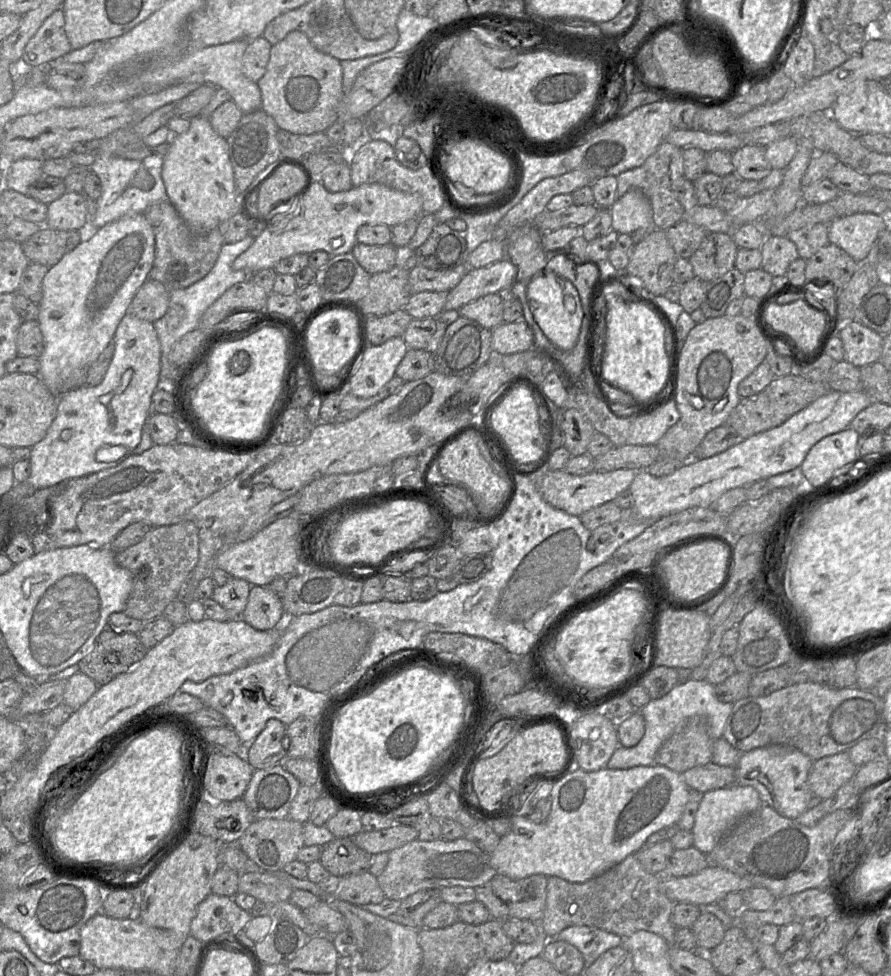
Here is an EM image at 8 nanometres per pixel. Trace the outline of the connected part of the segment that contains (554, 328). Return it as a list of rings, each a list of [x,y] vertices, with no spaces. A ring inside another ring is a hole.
[[[543,271],[527,285],[526,297],[532,316],[545,337],[557,349],[571,351],[577,344],[584,317],[580,297],[574,285],[553,272]]]

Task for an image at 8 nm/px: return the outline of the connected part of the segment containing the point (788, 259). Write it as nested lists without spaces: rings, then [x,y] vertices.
[[[767,235],[761,248],[761,268],[774,276],[784,276],[792,261],[799,257],[796,245],[785,236]]]

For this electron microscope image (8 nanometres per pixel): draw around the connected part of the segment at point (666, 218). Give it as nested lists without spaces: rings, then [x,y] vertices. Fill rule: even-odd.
[[[663,141],[641,166],[627,170],[616,178],[617,199],[622,197],[630,188],[640,188],[643,191],[651,203],[656,229],[666,230],[683,219],[685,209],[676,199],[676,187],[685,179],[681,148]]]

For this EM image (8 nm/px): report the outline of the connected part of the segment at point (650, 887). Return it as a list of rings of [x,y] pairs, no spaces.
[[[631,854],[602,875],[585,883],[548,877],[546,907],[539,925],[548,938],[555,938],[569,926],[589,926],[621,938],[645,930],[662,937],[669,946],[674,946],[677,928],[670,920],[674,905],[675,902],[661,889],[660,876],[647,872],[636,855]]]

